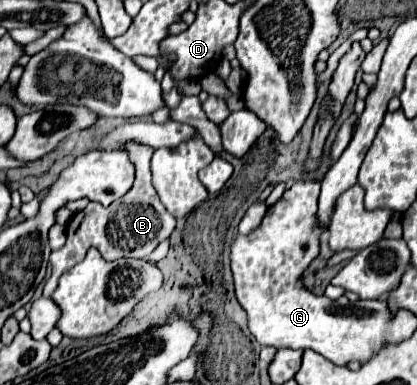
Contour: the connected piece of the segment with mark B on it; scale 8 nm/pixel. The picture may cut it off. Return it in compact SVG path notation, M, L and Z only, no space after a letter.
M129 145L129 149L125 149L125 151L131 153L131 161L137 169L137 177L135 177L131 191L125 193L125 197L121 197L119 201L113 201L113 205L109 205L107 209L97 203L89 203L83 209L83 213L77 213L69 221L67 243L59 251L51 253L53 273L45 283L45 289L43 289L45 297L49 297L53 293L53 289L57 287L57 279L65 271L69 271L73 265L77 265L79 261L85 259L89 247L95 247L105 261L147 259L153 253L153 249L173 233L175 219L161 205L161 201L151 185L151 169L143 169L143 165L147 165L151 161L153 149L149 149L145 145Z

